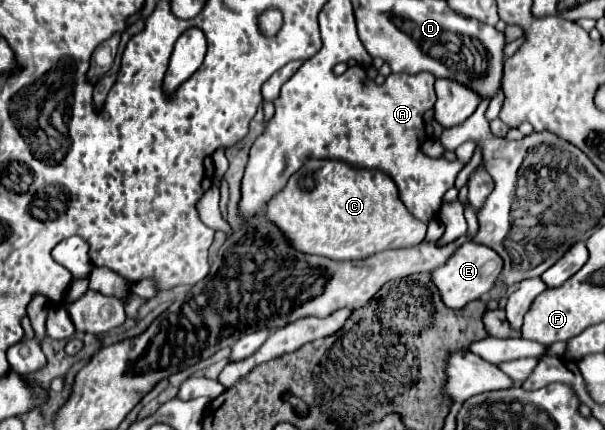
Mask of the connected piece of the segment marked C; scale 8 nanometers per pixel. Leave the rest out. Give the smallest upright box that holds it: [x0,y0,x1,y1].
[267,159,427,261]

